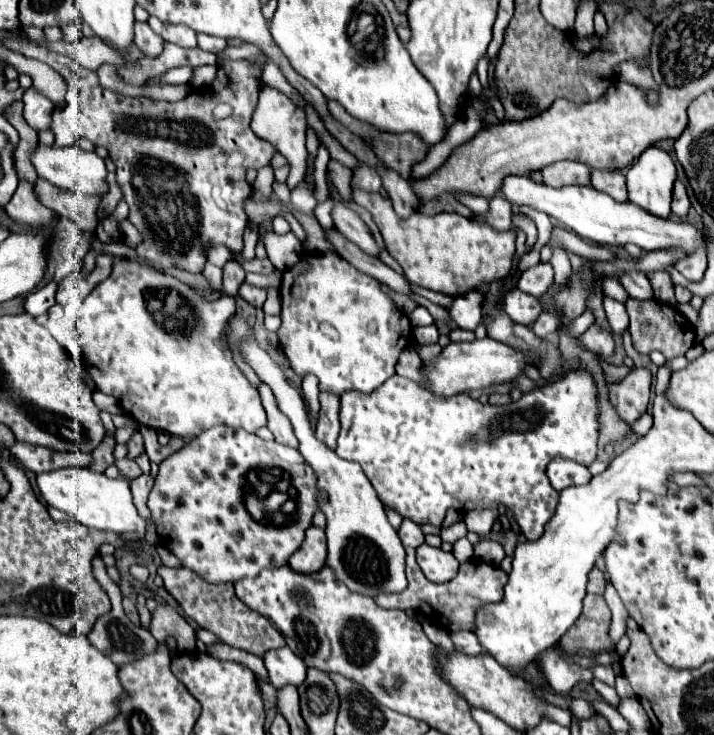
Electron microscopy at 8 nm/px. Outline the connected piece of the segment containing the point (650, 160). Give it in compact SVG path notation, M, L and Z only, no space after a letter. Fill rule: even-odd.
M648 147L640 159L626 173L628 201L640 205L654 217L670 215L672 185L676 181L676 167L668 153L658 147Z

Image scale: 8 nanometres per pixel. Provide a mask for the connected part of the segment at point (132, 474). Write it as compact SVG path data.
M118 459L118 461L116 461L116 467L118 467L126 477L130 477L130 479L136 479L138 475L142 475L142 471L140 471L140 467L136 465L134 459Z

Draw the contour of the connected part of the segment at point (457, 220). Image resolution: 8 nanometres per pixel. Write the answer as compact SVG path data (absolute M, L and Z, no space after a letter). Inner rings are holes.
M354 185L354 203L370 211L374 223L378 225L388 253L398 261L404 275L422 287L460 297L474 291L480 283L500 281L512 269L512 259L516 253L516 233L514 231L494 231L488 225L476 223L456 213L440 213L434 217L414 213L408 219L400 219L392 207L392 201L380 193L368 193Z

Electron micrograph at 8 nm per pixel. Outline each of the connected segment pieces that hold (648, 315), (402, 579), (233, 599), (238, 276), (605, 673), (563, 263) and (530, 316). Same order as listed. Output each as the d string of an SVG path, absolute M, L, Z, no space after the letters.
M626 299L626 309L630 315L628 331L632 335L632 343L638 353L648 355L652 351L660 351L666 359L674 359L678 355L684 355L696 343L694 325L674 305L662 303L658 299L648 299L648 301Z
M226 323L224 331L222 331L222 341L228 347L234 345L238 349L240 357L244 359L244 363L248 363L254 369L254 373L260 377L260 381L264 381L264 385L268 385L272 389L276 403L278 403L278 409L292 423L294 435L300 441L300 453L302 453L304 461L316 473L316 479L318 479L316 485L326 495L326 501L320 501L320 511L326 515L326 523L328 523L326 525L326 537L328 537L326 563L328 563L328 567L332 567L336 577L340 577L340 581L348 589L352 589L354 593L374 597L376 593L404 591L406 589L406 575L404 575L406 553L404 553L402 541L400 541L396 529L388 523L384 507L382 507L374 487L370 485L368 477L364 475L362 467L354 461L346 461L346 459L338 457L328 445L324 445L322 441L316 439L302 393L288 383L282 367L276 365L264 349L260 349L254 335L232 341L230 323Z
M162 565L158 567L158 575L164 579L164 587L180 603L182 611L188 617L192 617L202 629L216 633L226 645L250 651L258 657L262 657L270 649L280 649L286 645L282 633L266 617L252 611L236 597L232 583L208 583L192 569L186 569L186 567L170 569Z
M230 259L224 267L224 293L230 295L230 297L236 297L238 295L238 289L240 289L240 283L244 283L244 275L246 271L240 267L238 261Z
M592 665L592 667L590 667L590 671L592 671L594 679L600 679L600 681L614 687L616 677L614 677L614 673L612 673L612 667L610 667L610 665Z
M562 245L554 247L554 255L552 255L552 267L554 267L554 273L556 273L556 283L560 287L566 287L572 279L572 269L568 265L568 257L566 257L566 251Z
M512 289L504 297L504 311L514 323L532 327L536 317L542 313L542 303L520 289Z

